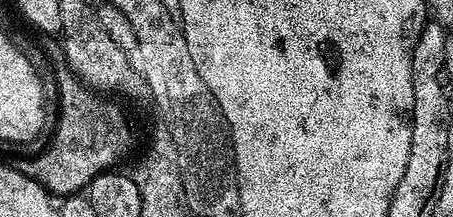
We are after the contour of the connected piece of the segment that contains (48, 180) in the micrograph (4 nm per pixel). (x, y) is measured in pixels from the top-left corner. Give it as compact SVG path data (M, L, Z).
M66 113L66 117L56 117L55 126L54 133L49 138L54 149L46 145L35 157L22 157L16 161L16 168L43 185L47 193L65 199L81 194L90 186L94 169L102 165L102 153L94 153L94 137L90 137L88 119L82 113L74 113L74 117L70 117L70 113Z

